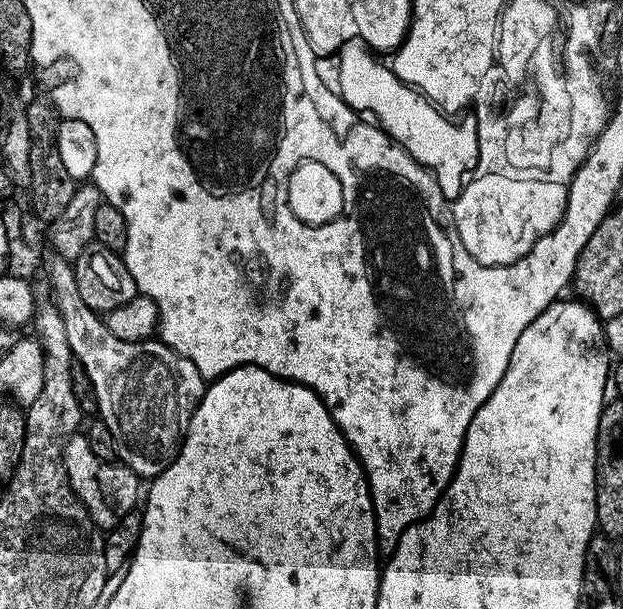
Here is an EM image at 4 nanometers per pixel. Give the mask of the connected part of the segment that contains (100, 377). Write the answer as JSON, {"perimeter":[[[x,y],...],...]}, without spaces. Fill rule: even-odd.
{"perimeter":[[[56,253],[50,254],[44,260],[43,267],[49,270],[49,283],[53,286],[52,300],[63,317],[63,325],[67,328],[67,341],[73,350],[73,358],[82,362],[87,377],[94,387],[95,397],[98,401],[97,415],[115,437],[117,446],[117,459],[124,466],[130,467],[139,477],[155,477],[163,473],[175,461],[181,452],[181,442],[189,428],[193,411],[205,396],[207,380],[179,353],[175,353],[166,343],[156,338],[144,339],[142,343],[123,341],[115,337],[107,329],[104,318],[98,312],[92,311],[79,297],[79,285],[75,285],[73,263]]]}

